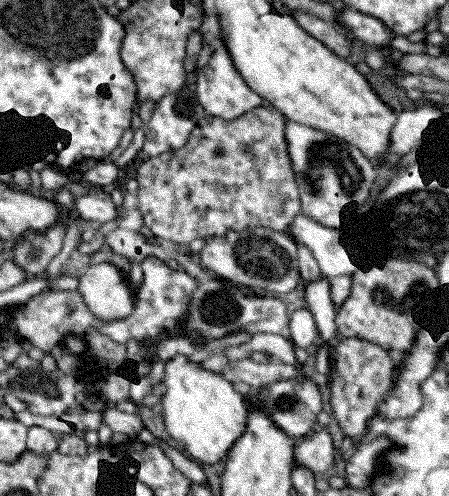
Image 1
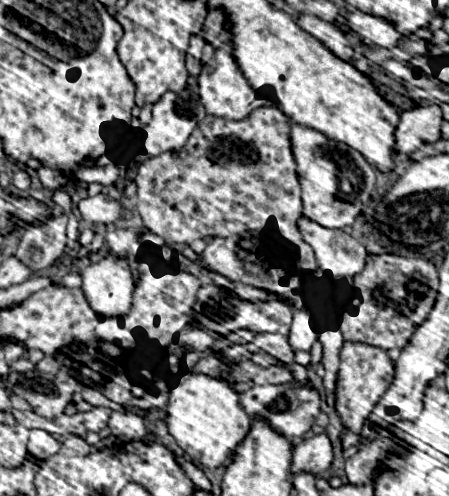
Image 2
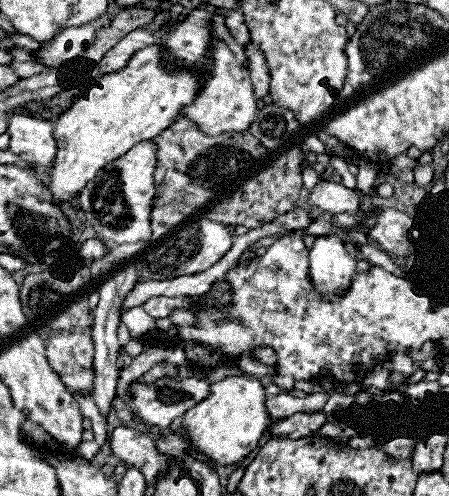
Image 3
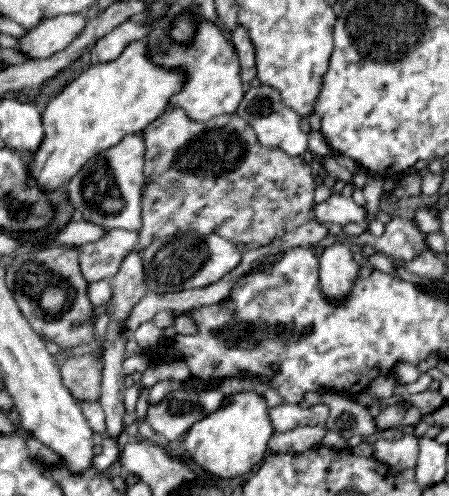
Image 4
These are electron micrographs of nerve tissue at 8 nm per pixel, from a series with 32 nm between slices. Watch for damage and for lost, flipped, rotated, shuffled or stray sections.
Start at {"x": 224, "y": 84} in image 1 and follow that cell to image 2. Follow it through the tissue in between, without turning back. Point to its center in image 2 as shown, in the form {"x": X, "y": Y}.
{"x": 224, "y": 91}

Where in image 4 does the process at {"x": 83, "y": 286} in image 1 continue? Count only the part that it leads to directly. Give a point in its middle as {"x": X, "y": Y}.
{"x": 338, "y": 271}

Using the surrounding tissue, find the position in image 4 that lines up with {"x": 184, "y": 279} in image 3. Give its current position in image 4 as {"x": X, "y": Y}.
{"x": 192, "y": 291}

